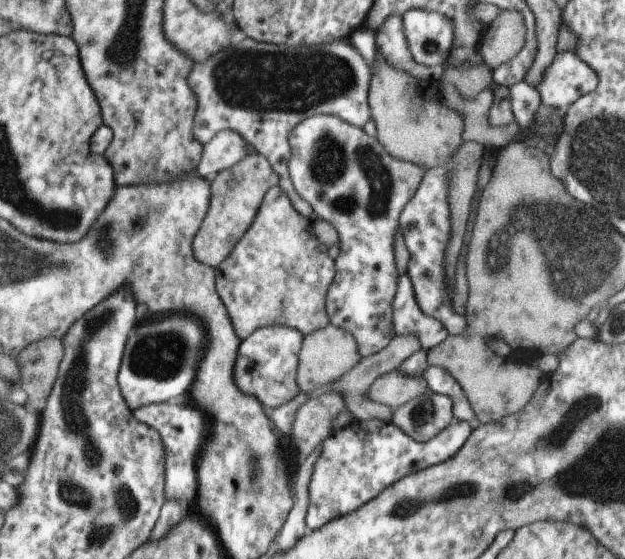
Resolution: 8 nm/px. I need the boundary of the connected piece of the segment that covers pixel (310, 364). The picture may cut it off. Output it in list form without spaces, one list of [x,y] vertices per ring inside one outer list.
[[[329,322],[328,326],[308,334],[302,341],[300,352],[298,352],[298,370],[294,378],[299,392],[306,394],[342,378],[360,362],[360,359],[354,336],[344,328],[338,328]]]

